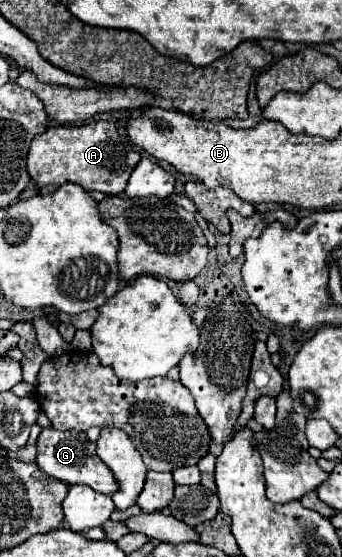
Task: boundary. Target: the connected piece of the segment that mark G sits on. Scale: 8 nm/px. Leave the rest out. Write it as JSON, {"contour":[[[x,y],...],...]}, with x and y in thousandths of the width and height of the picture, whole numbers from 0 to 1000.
{"contour":[[[149,765],[126,768],[108,786],[108,833],[137,855],[167,858],[190,869],[243,869],[313,890],[348,880],[348,869],[336,869],[336,855],[325,855],[325,844],[289,826],[278,811],[278,794],[266,794],[249,776],[173,776]]]}

